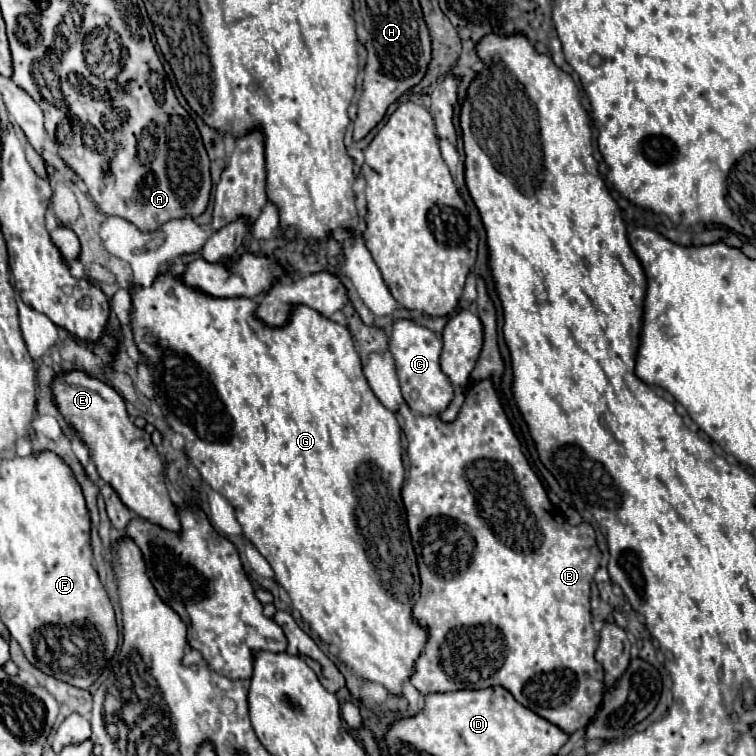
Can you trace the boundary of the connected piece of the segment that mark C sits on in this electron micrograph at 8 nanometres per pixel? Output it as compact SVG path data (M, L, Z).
M398 320L398 322L394 322L394 330L392 330L392 338L390 338L390 352L396 360L396 370L400 376L402 396L404 396L406 404L414 412L424 414L424 416L442 414L454 398L454 388L448 380L448 376L440 368L442 340L424 326L418 326L410 320Z

